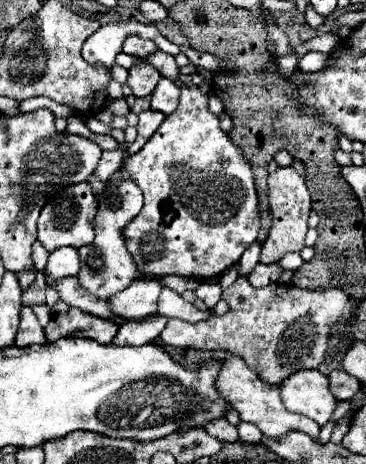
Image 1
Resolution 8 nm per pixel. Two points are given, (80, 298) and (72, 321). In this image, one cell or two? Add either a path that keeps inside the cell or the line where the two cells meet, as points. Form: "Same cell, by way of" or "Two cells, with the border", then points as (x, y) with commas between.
Two cells, with the border (71, 307), (77, 307), (86, 313), (90, 313), (90, 315), (95, 315), (102, 319), (109, 319), (119, 326)

